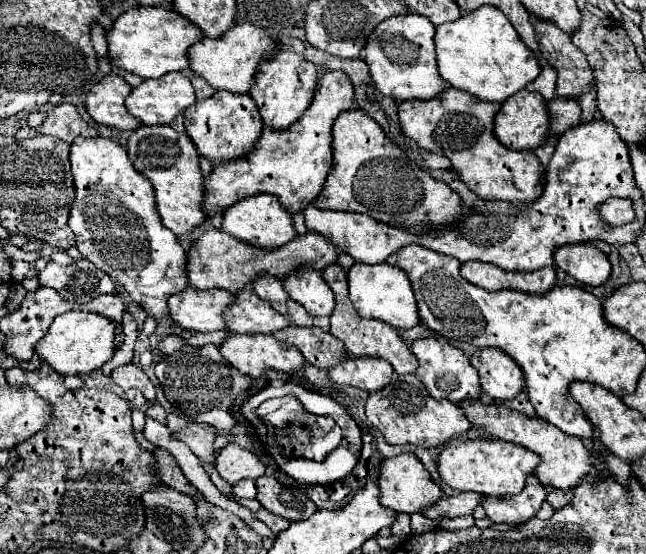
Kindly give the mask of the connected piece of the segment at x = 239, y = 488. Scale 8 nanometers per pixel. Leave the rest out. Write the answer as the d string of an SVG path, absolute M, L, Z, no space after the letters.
M241 480L233 486L233 494L241 496L241 498L255 498L257 490L255 490L255 482L253 480Z

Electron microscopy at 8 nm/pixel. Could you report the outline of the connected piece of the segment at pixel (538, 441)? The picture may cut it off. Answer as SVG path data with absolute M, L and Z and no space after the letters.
M463 400L459 402L459 408L465 412L467 420L485 436L485 438L497 438L507 440L513 444L519 444L527 450L533 450L541 462L535 468L535 476L543 486L553 486L563 492L571 490L581 482L585 472L589 472L589 450L579 438L563 434L557 426L541 420L541 418L529 418L517 410L509 410L503 404L485 404L481 400Z

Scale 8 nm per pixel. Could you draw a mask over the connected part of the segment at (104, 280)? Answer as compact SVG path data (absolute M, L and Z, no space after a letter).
M87 258L77 260L71 266L61 266L49 262L43 272L37 276L41 286L53 288L63 300L87 304L101 294L117 294L113 280L97 270Z

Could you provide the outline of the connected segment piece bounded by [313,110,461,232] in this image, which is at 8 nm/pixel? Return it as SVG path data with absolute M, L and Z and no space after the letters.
M349 110L337 116L333 130L333 166L327 174L321 194L315 198L315 206L319 210L343 210L343 212L361 212L369 214L385 224L401 226L407 230L425 230L427 226L445 226L455 222L461 212L459 196L441 180L431 178L425 170L421 170L415 162L411 162L401 148L397 148L381 130L381 126L361 110Z

